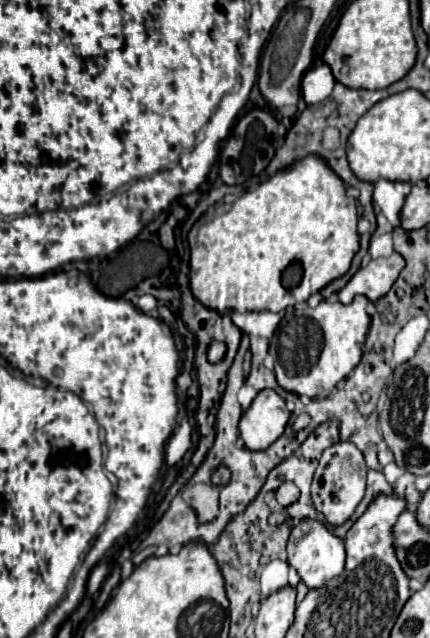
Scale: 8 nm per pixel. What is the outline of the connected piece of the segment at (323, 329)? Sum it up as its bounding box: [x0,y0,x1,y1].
[274,296,371,398]

